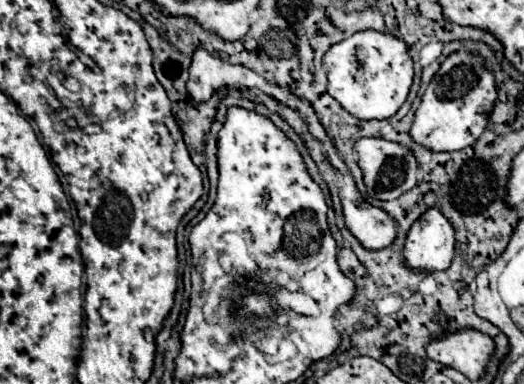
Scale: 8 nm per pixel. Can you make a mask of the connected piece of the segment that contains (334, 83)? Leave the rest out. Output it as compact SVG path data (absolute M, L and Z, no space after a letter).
M359 31L335 43L323 55L323 65L327 69L327 93L353 117L363 121L393 117L405 103L413 83L413 59L407 53L407 45L379 31Z

